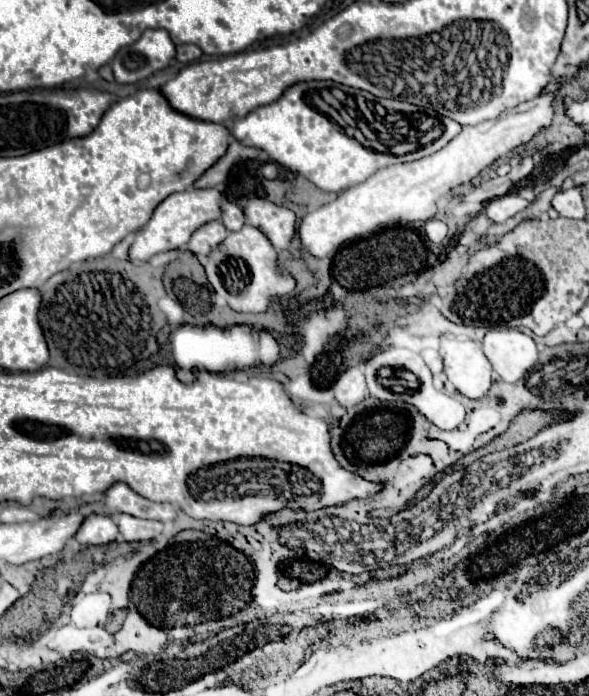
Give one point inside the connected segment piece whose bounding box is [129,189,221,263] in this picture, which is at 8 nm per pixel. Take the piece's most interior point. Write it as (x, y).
(175, 218)

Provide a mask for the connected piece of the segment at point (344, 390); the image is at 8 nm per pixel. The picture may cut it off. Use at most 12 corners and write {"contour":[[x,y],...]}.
{"contour":[[345,371],[335,399],[353,407],[369,395],[363,373]]}

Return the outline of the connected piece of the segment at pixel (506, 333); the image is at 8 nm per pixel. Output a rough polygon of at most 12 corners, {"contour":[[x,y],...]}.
{"contour":[[511,327],[493,329],[483,353],[515,383],[537,363],[535,341]]}

